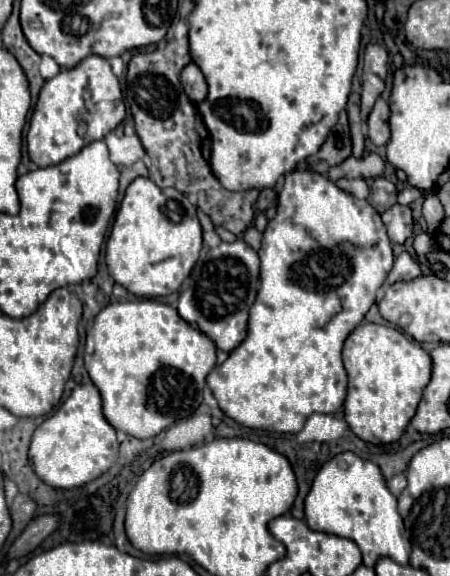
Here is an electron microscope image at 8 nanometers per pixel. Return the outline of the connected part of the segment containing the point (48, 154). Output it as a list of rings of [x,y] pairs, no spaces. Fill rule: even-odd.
[[[90,55],[74,69],[62,69],[56,77],[42,85],[26,135],[28,155],[38,167],[62,163],[90,141],[104,139],[104,135],[110,133],[124,119],[124,115],[126,107],[120,83],[112,73],[108,59]]]

